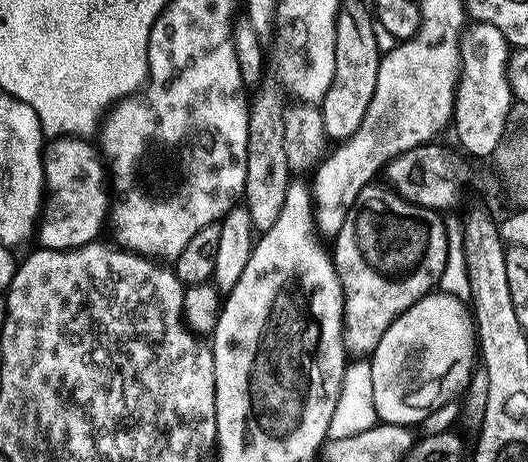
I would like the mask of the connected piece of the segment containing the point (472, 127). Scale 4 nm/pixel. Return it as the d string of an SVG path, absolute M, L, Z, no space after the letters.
M475 24L473 28L474 30L471 33L469 30L462 34L462 67L456 82L456 92L454 94L452 129L458 132L459 143L472 156L489 158L504 135L504 123L508 119L508 111L512 104L510 81L506 78L508 42L504 35L500 35L500 31L496 31L496 27Z

